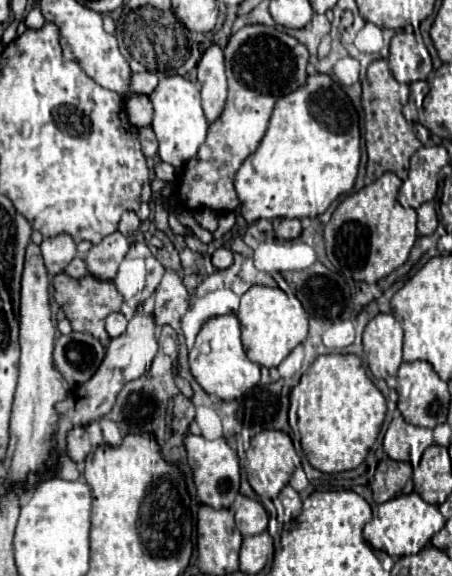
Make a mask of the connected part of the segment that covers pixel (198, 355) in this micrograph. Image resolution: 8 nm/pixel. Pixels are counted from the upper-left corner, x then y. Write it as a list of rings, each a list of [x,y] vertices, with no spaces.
[[[236,314],[212,316],[200,328],[194,348],[190,350],[190,370],[196,382],[210,394],[220,400],[236,400],[246,390],[254,388],[260,382],[260,366],[246,358],[246,352],[240,342],[240,322]]]

